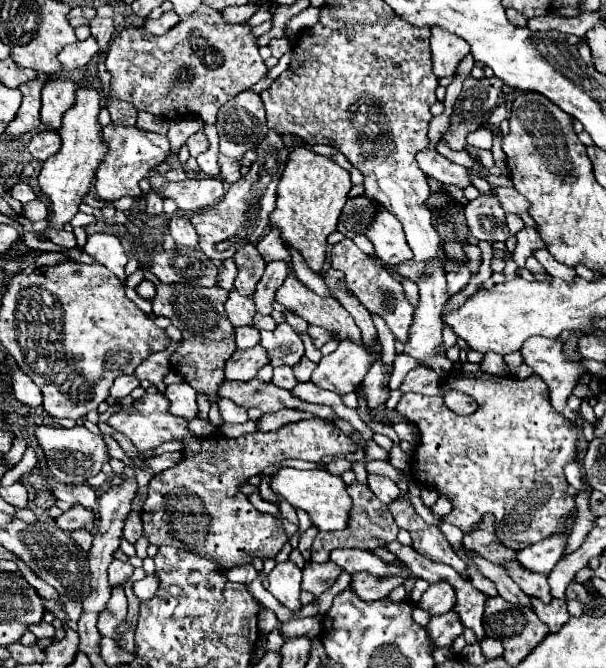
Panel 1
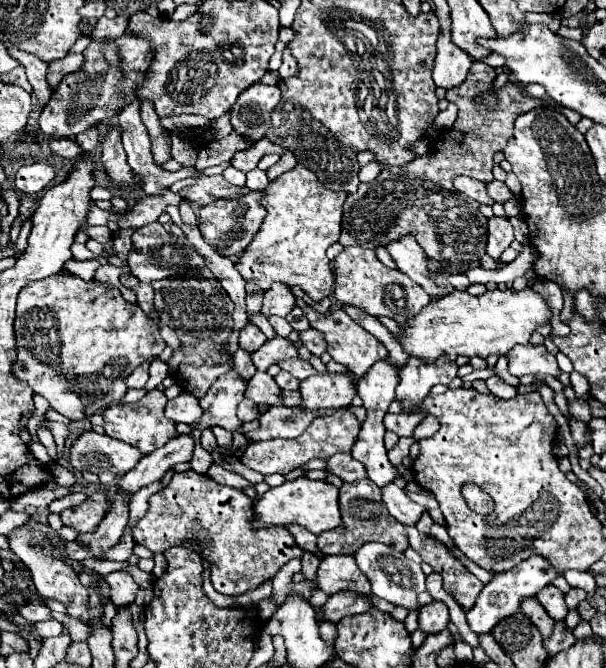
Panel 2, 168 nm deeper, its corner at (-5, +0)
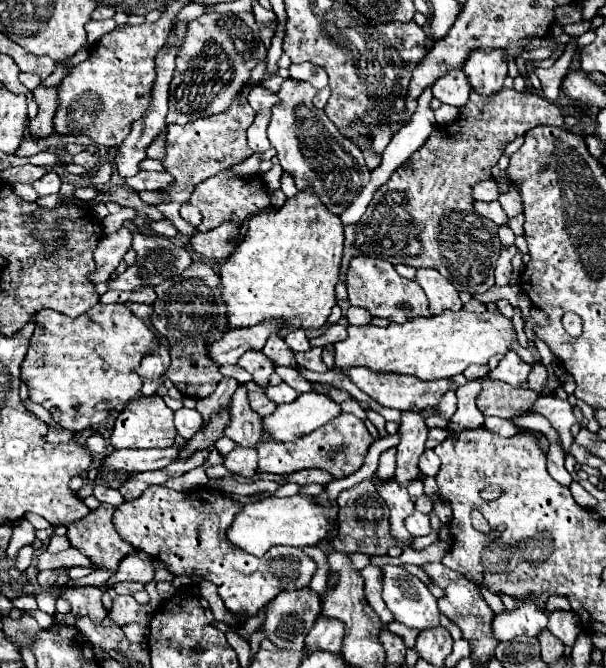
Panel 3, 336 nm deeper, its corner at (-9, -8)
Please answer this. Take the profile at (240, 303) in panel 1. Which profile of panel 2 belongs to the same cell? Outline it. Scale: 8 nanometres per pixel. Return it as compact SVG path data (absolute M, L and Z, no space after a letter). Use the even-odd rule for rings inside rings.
M246 322L246 326L240 330L240 340L238 342L240 342L242 348L254 352L254 350L258 350L266 342L266 336L264 336L264 332L256 324Z

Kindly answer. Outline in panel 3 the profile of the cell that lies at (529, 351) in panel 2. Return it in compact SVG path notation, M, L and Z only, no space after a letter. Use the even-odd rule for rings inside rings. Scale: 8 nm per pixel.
M508 352L500 360L500 364L490 372L490 378L506 382L510 386L520 386L520 382L528 380L528 372L530 372L530 366L522 362L516 352Z

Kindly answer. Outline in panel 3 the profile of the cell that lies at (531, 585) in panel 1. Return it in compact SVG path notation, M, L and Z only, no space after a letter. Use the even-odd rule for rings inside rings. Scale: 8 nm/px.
M572 610L570 612L552 612L550 620L548 620L548 630L556 638L560 638L566 646L572 646L580 632L578 616Z

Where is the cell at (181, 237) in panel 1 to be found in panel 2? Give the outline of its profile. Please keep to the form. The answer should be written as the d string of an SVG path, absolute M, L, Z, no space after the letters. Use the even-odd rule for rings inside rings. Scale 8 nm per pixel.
M182 202L180 208L180 216L182 216L182 222L188 224L188 226L198 226L198 220L196 220L196 214L194 214L194 208L188 204L188 202Z

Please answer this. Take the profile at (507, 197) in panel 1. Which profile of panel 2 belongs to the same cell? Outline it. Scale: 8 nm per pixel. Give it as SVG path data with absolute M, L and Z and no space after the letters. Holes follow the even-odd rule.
M492 180L488 184L488 194L494 198L494 202L500 202L500 204L512 200L512 192L508 190L508 186L504 182L498 182L498 180Z

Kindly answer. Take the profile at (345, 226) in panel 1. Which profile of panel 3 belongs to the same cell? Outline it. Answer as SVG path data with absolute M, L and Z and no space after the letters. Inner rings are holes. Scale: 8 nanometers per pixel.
M500 90L492 98L480 98L480 94L472 92L468 104L460 110L460 116L450 126L438 126L430 134L430 138L390 176L390 180L376 190L366 214L354 226L344 228L344 258L340 268L342 282L348 264L352 258L366 254L370 258L382 258L390 264L406 264L412 268L436 268L444 278L448 278L458 290L466 290L470 294L486 292L494 284L494 266L500 256L500 240L498 226L478 214L474 214L470 186L474 182L482 182L490 178L490 168L498 164L504 154L506 144L514 138L526 134L536 126L560 126L566 128L564 118L556 104L548 102L538 94L522 94L516 90Z

